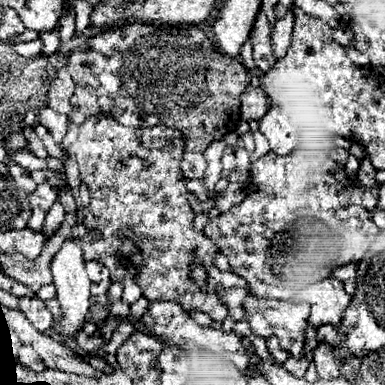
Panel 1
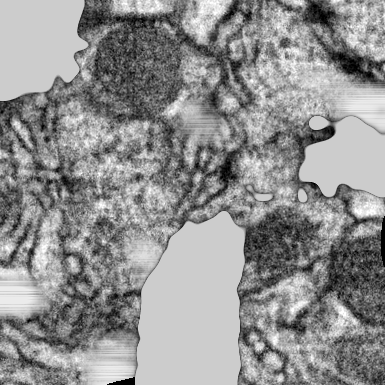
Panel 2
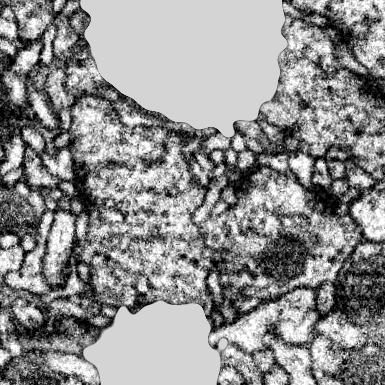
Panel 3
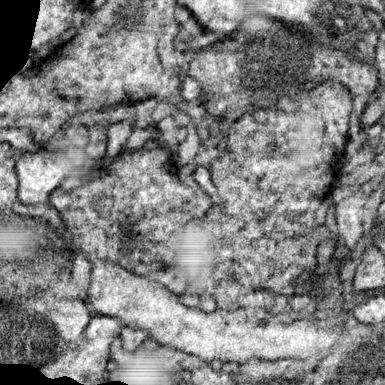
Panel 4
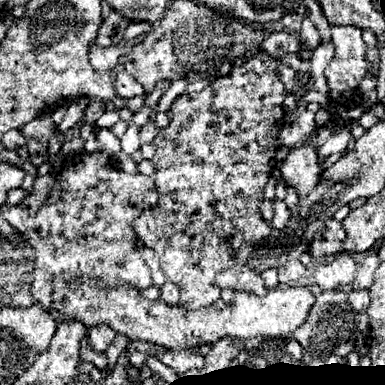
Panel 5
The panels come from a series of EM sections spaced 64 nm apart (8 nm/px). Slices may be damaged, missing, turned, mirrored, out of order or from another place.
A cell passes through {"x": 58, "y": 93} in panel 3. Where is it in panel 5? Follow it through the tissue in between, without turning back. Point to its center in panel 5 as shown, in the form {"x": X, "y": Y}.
{"x": 278, "y": 45}

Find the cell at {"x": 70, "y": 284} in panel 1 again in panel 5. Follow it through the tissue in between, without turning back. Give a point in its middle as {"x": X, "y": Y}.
{"x": 300, "y": 170}

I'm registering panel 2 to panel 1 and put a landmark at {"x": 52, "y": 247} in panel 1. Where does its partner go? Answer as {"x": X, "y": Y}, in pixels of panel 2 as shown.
{"x": 30, "y": 242}

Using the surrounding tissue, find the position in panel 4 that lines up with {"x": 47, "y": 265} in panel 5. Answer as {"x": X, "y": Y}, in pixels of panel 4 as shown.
{"x": 88, "y": 258}

